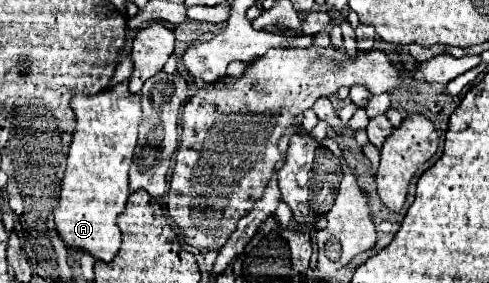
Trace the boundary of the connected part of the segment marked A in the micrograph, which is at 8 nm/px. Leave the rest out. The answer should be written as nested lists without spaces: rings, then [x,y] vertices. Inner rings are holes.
[[[128,82],[92,96],[72,98],[76,126],[68,150],[68,164],[60,186],[60,204],[54,222],[60,238],[70,250],[84,250],[96,260],[110,262],[120,250],[120,230],[116,216],[128,202],[128,168],[138,138],[140,96],[128,92]]]

